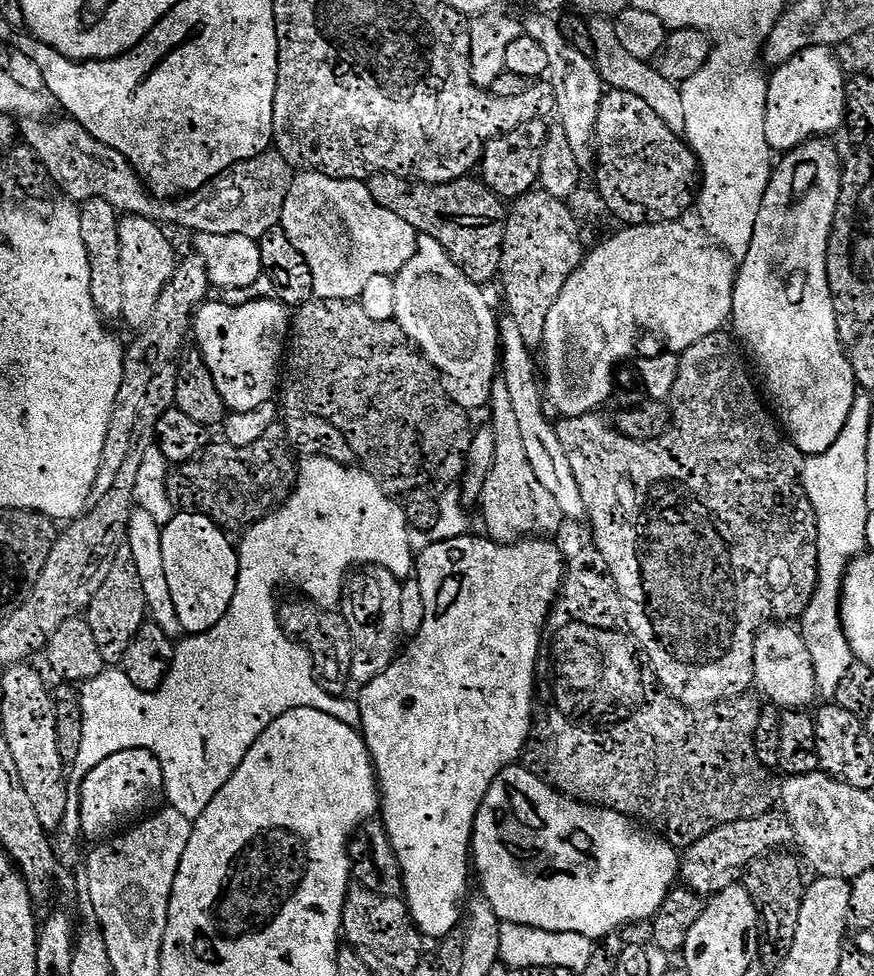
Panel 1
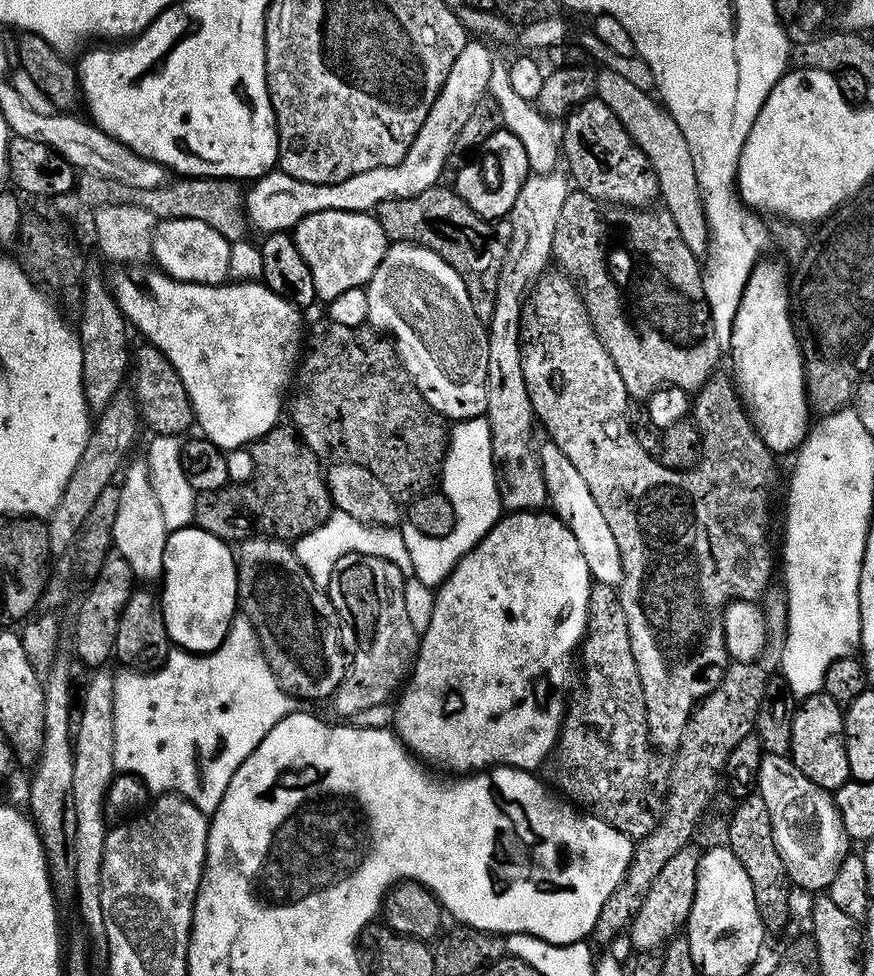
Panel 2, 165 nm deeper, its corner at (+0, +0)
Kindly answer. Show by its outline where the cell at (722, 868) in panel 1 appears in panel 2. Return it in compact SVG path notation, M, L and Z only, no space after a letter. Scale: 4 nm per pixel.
M687 850L675 854L663 867L662 874L655 879L646 894L641 912L634 917L630 927L630 937L637 953L659 953L665 945L675 940L681 929L687 925L692 913L692 904L696 900L696 887L700 877L701 853L694 851Z

